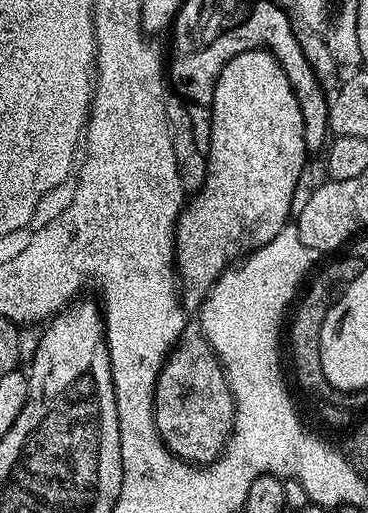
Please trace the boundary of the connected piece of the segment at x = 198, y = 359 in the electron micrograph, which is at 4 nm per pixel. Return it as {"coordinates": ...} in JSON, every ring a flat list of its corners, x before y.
{"coordinates":[[192,320,185,325,180,341,166,357,156,381,153,410,157,432,164,446,177,458,196,466,208,466,223,453,224,446,232,433,235,402,224,367,204,337,199,321]]}

